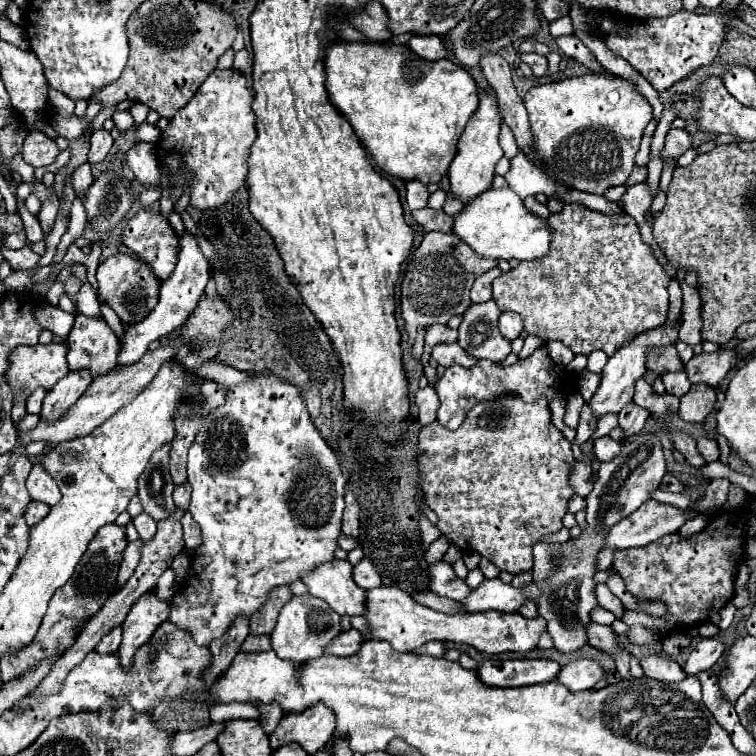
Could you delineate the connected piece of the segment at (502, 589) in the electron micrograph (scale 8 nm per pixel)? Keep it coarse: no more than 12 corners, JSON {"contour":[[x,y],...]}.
{"contour":[[485,579],[461,601],[467,613],[517,611],[537,585],[515,589]]}

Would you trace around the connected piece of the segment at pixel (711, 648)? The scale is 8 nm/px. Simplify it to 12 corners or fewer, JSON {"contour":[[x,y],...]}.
{"contour":[[701,639],[683,667],[685,675],[711,669],[725,645]]}

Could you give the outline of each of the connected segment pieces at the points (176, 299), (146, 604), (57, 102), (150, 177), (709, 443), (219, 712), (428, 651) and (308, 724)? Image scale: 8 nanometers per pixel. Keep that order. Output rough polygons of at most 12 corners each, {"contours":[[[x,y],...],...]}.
{"contours":[[[189,231],[157,307],[127,327],[117,365],[179,329],[197,307],[209,261]],[[155,591],[133,603],[117,649],[123,669],[167,619]],[[49,89],[49,103],[61,117],[71,117],[75,103],[63,93]],[[135,143],[127,163],[141,183],[157,187],[153,143]],[[713,439],[697,441],[699,453],[707,463],[719,459],[719,445]],[[219,703],[211,721],[259,719],[251,703]],[[437,641],[421,645],[417,655],[443,657],[445,645]],[[315,703],[287,715],[271,747],[299,743],[309,755],[335,733],[333,711]]]}

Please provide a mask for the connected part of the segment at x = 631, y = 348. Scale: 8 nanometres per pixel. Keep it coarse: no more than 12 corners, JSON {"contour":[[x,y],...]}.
{"contour":[[679,319],[625,341],[591,399],[597,417],[619,413],[647,371],[647,351],[677,343]]}

